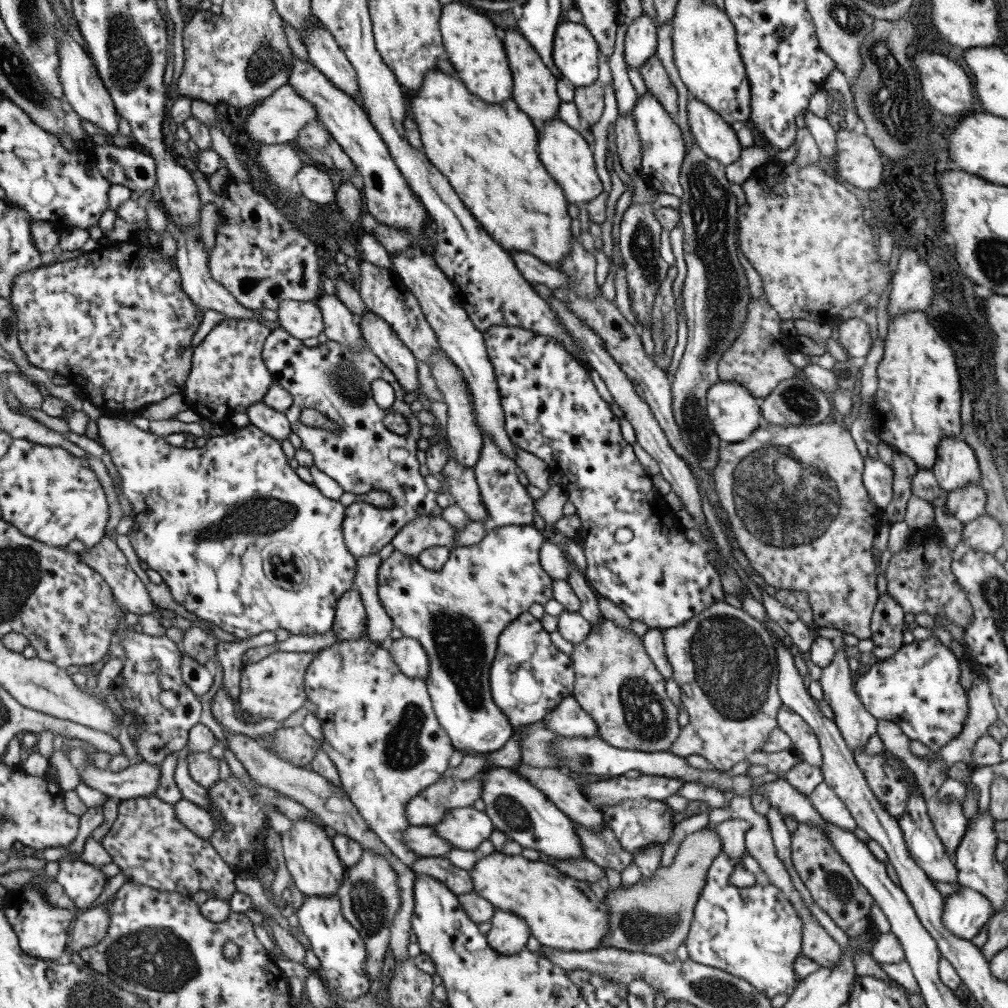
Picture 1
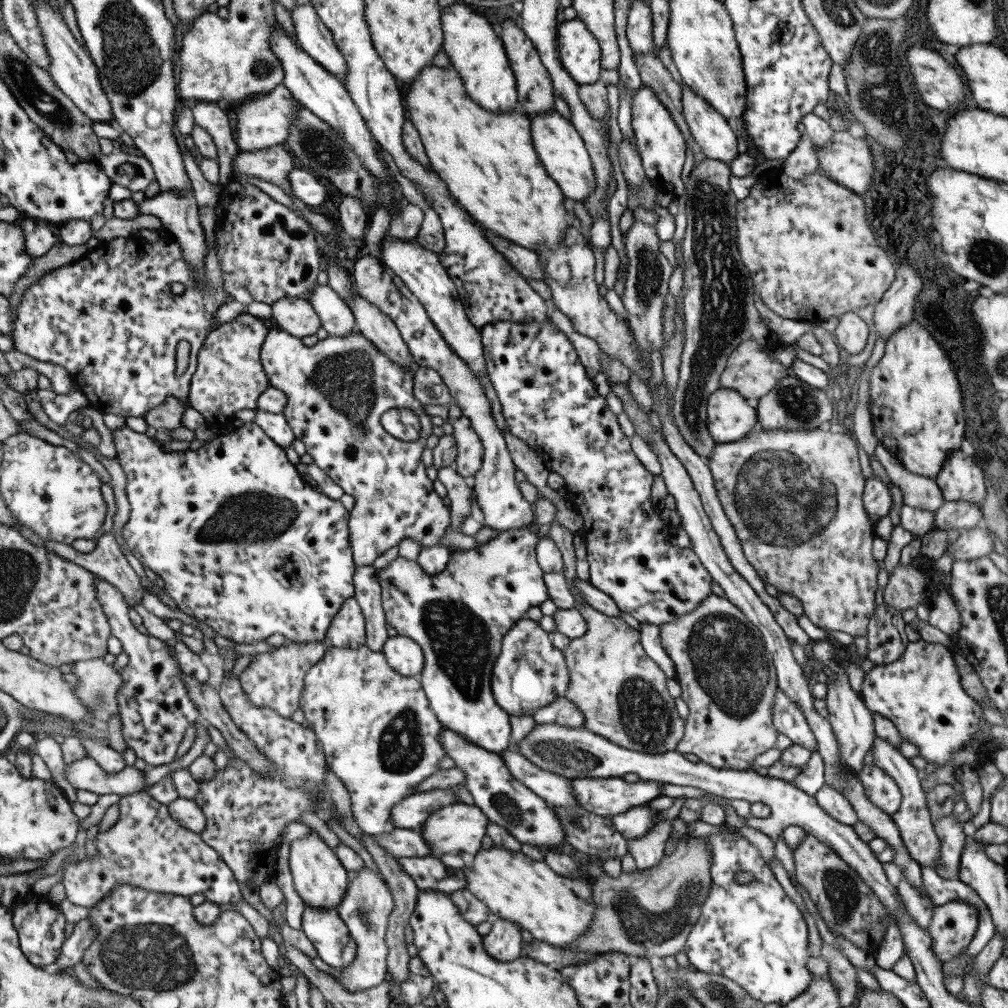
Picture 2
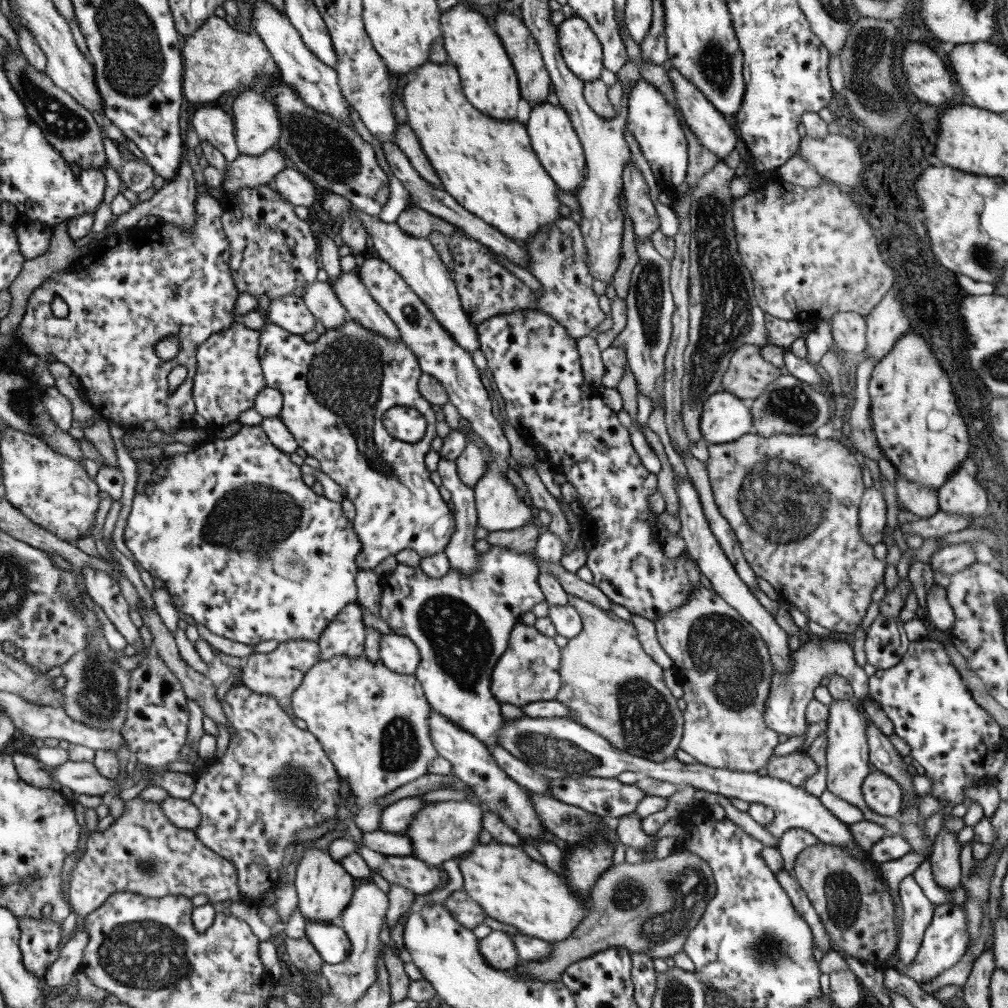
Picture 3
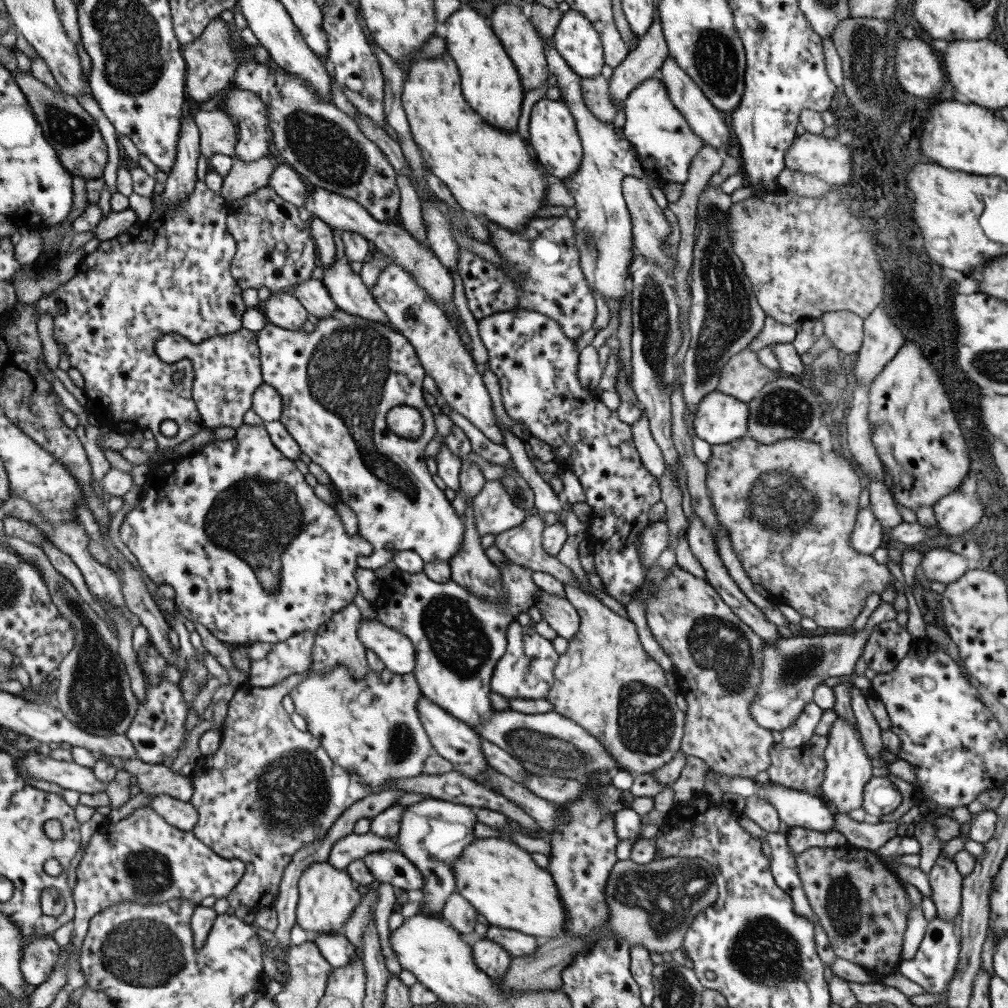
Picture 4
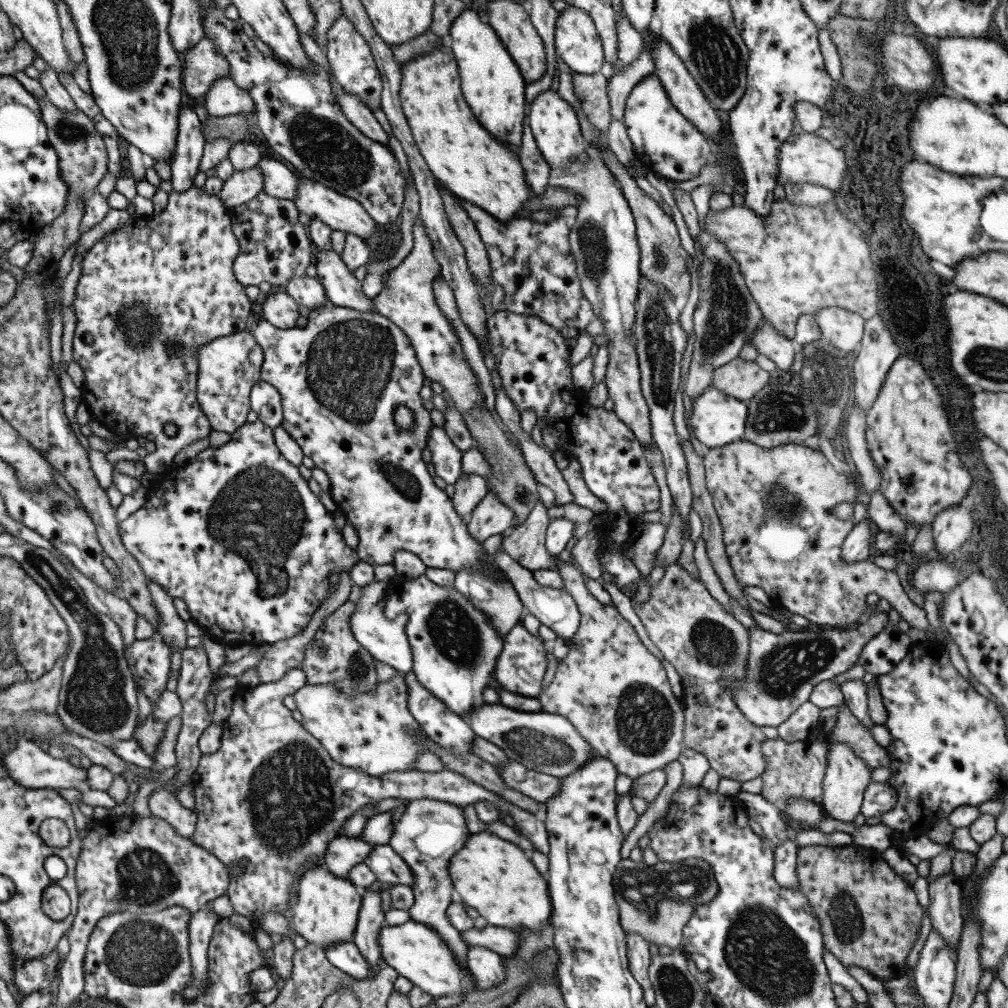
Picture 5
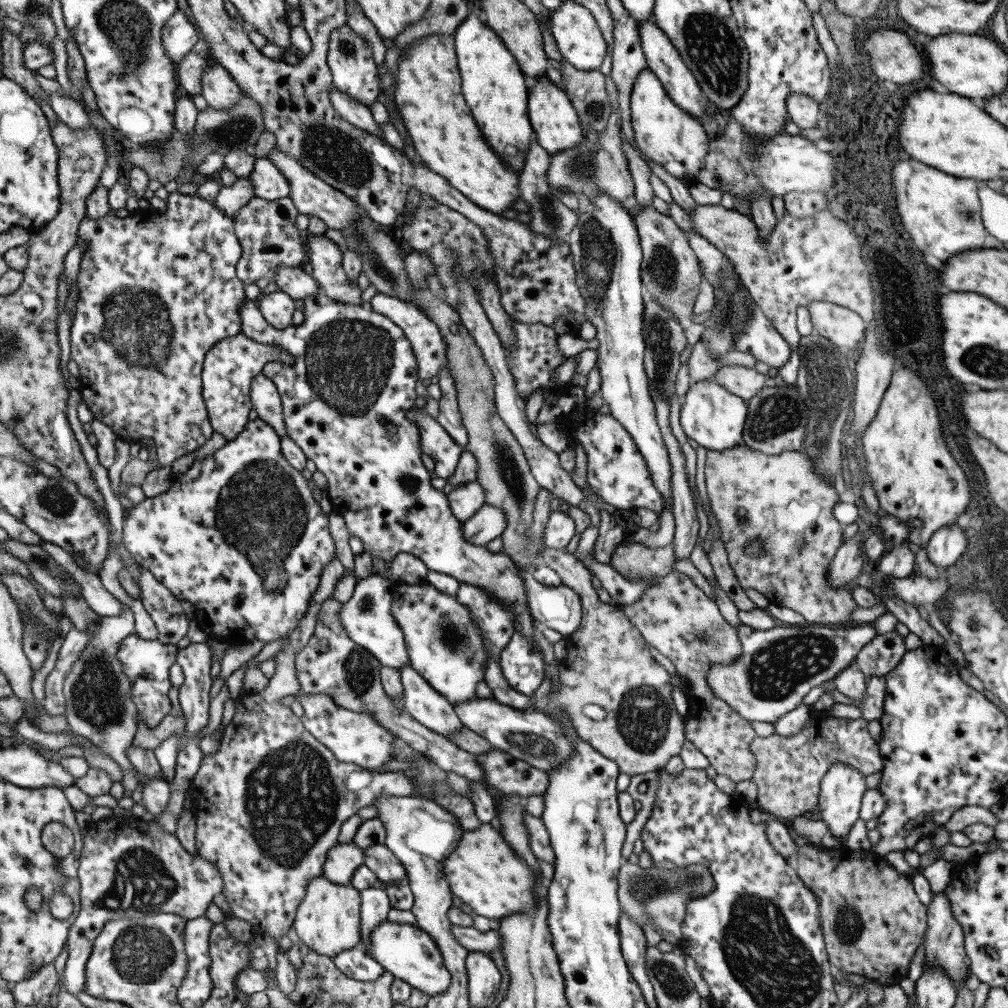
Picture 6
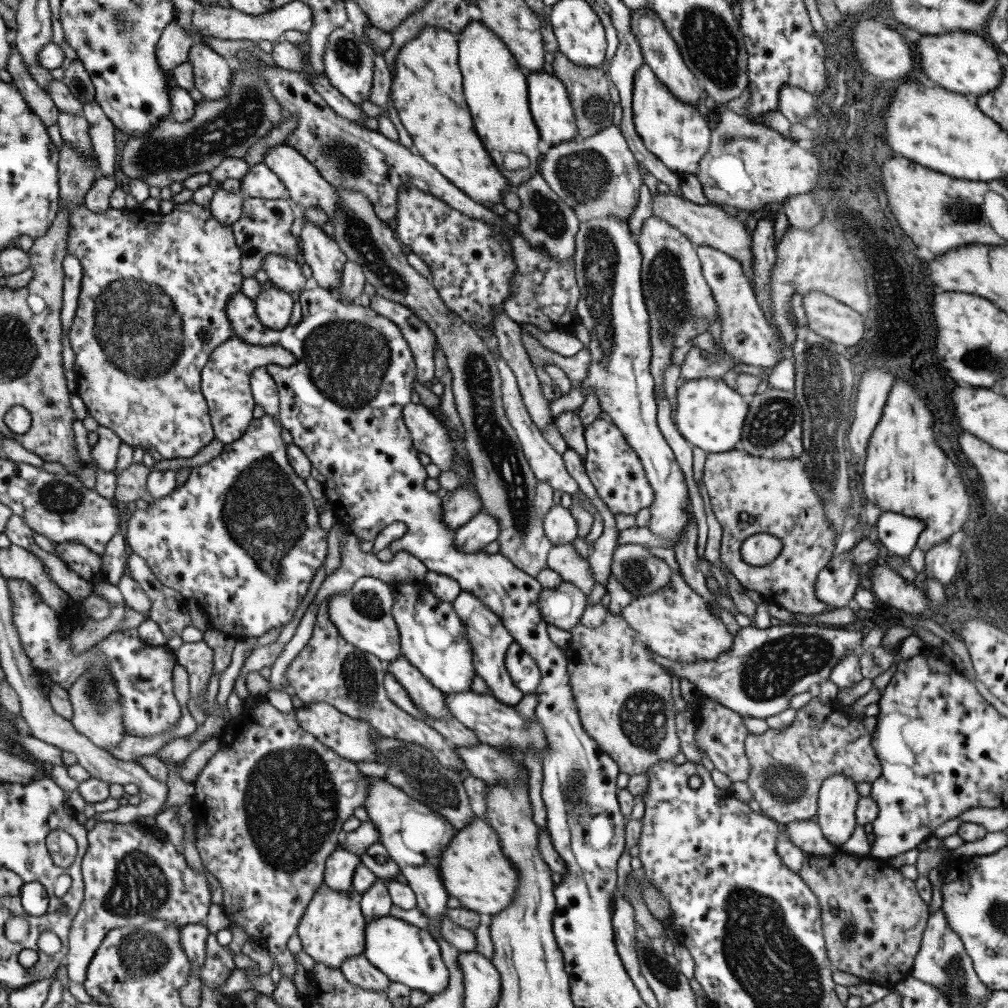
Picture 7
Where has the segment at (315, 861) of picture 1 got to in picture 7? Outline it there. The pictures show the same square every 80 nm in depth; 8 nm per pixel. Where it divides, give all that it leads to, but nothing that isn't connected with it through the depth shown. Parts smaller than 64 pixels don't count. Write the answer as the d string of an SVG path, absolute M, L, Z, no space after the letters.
M322 883L307 903L294 933L299 937L303 952L314 962L339 969L346 958L362 954L365 925L360 911L360 896L355 891L331 890Z

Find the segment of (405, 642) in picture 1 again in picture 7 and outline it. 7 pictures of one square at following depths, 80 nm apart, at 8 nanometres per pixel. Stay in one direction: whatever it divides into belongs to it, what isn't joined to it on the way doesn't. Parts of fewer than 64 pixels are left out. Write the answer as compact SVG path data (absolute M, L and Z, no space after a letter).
M365 575L359 578L345 594L329 597L326 611L340 638L375 656L379 661L389 664L401 656L398 630L390 613L392 605L393 596L389 584L371 575Z

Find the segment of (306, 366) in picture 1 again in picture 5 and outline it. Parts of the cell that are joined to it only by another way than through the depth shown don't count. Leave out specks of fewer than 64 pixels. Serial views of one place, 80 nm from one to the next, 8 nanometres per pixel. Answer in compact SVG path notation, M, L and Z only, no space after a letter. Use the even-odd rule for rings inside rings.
M331 302L314 306L307 316L307 324L303 327L289 327L288 329L278 329L266 322L259 314L250 314L247 321L247 328L255 342L264 350L264 362L260 366L260 380L268 382L280 396L282 406L282 421L280 426L283 430L300 446L302 453L309 456L314 462L315 468L320 468L327 474L329 479L328 494L336 504L337 510L347 517L351 523L355 534L359 538L355 550L355 558L371 567L392 563L393 553L397 550L411 552L421 560L427 568L451 570L454 574L465 567L479 565L483 559L487 563L493 564L493 557L486 554L482 544L469 537L465 519L459 517L452 507L450 498L445 492L433 485L432 477L427 473L426 464L421 461L421 452L426 447L426 438L430 426L429 411L421 405L419 389L425 382L421 367L414 355L409 339L405 333L397 326L394 326L385 316L380 316L375 312L359 312L350 308L343 308L331 304ZM398 406L404 406L413 413L413 424L410 431L399 428L394 421L393 413Z

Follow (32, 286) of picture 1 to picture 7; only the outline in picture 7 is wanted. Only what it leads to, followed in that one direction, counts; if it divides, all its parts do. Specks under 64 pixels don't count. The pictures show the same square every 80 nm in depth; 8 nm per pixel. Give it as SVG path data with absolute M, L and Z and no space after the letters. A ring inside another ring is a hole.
M191 200L173 204L171 211L167 214L149 213L139 206L119 210L109 207L103 212L93 212L85 205L77 205L68 212L66 221L68 222L66 252L72 255L74 260L79 261L82 268L73 322L68 328L68 340L74 354L72 371L76 382L75 393L86 407L87 416L98 422L98 426L109 428L123 444L130 446L133 450L141 449L144 452L155 450L165 460L195 456L214 438L208 408L200 393L200 372L211 352L229 337L234 336L229 319L225 317L227 312L224 312L226 309L224 306L229 302L229 297L239 291L239 285L243 279L240 273L242 254L234 241L230 225L221 224L213 218L208 208L197 206ZM206 330L211 333L211 339L207 343L201 341L197 335Z

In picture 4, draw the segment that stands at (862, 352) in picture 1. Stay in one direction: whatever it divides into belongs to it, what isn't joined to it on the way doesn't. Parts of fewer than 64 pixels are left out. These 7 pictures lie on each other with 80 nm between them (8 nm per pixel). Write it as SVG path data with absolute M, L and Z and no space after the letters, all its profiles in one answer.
M827 311L820 318L823 335L842 354L856 353L863 338L863 319L849 311Z

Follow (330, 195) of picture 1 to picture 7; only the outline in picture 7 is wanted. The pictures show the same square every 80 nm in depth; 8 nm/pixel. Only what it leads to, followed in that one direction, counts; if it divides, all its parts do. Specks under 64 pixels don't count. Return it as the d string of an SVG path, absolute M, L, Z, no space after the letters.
M262 162L248 169L245 176L240 179L240 192L243 197L267 200L287 197L287 190L281 180Z

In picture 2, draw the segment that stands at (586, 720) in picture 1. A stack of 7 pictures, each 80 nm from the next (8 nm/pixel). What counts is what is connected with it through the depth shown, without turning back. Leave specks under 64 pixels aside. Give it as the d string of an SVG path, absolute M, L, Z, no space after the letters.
M564 696L556 698L548 705L535 709L532 714L535 723L555 723L566 727L584 727L581 712Z

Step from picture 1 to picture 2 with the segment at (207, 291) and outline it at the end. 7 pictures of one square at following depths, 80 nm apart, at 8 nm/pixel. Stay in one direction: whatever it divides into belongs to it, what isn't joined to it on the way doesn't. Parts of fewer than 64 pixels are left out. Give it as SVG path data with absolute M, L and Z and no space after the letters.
M161 191L138 204L138 214L151 214L160 220L162 229L181 247L182 257L190 266L194 287L204 289L206 278L202 274L202 260L206 253L205 237L199 222L198 207L191 191Z

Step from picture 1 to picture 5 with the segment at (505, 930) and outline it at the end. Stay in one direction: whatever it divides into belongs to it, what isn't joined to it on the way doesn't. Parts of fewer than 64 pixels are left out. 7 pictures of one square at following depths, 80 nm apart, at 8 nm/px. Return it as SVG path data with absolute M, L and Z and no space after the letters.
M480 946L467 949L466 969L474 980L475 990L487 990L504 980L501 957L502 955Z

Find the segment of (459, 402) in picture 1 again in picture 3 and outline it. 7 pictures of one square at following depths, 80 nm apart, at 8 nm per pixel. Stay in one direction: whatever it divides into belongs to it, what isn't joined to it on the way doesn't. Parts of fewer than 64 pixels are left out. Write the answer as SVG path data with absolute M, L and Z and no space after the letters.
M459 419L459 429L466 438L465 448L463 452L454 460L456 464L456 473L459 477L459 480L466 484L469 488L476 486L477 481L481 478L481 475L486 469L486 455L479 451L479 448L469 441L463 428L467 428L468 422L465 419Z

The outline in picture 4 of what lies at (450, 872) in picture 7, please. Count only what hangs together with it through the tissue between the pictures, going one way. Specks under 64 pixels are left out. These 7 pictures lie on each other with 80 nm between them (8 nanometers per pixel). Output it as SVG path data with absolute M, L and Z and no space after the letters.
M476 837L452 860L455 892L459 893L488 924L536 937L565 934L566 912L552 876L537 867L520 846L507 839Z

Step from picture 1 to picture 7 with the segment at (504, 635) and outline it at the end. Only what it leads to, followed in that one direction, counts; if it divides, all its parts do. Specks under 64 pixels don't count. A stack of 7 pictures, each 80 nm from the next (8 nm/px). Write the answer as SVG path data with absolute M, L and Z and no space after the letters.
M515 641L507 647L503 662L507 675L522 694L533 693L541 673L533 659Z

